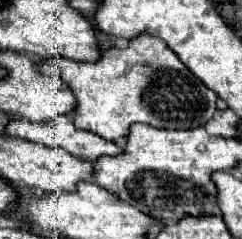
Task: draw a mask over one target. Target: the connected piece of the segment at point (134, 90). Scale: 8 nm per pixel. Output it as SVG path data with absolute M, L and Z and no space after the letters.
M147 33L129 39L129 45L125 49L101 49L101 57L93 63L73 59L45 59L37 65L37 71L41 71L41 75L59 73L77 99L77 105L73 109L73 123L105 139L119 141L127 137L131 123L147 123L159 129L193 129L209 121L215 113L217 95L207 89L159 37Z

